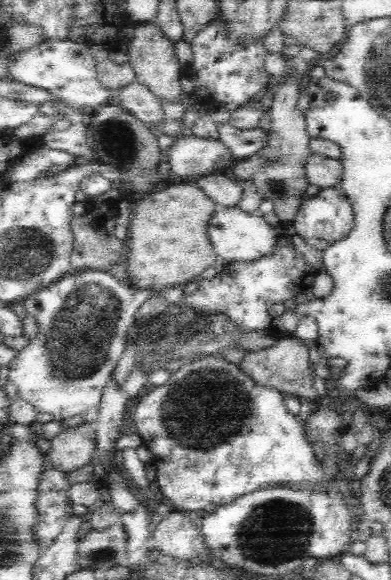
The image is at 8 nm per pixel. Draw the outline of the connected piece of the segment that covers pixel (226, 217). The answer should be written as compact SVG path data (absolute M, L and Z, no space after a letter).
M216 204L214 215L207 229L215 255L231 262L255 262L267 254L271 254L279 244L281 234L271 227L262 216L255 212L248 213L239 207L227 208Z

